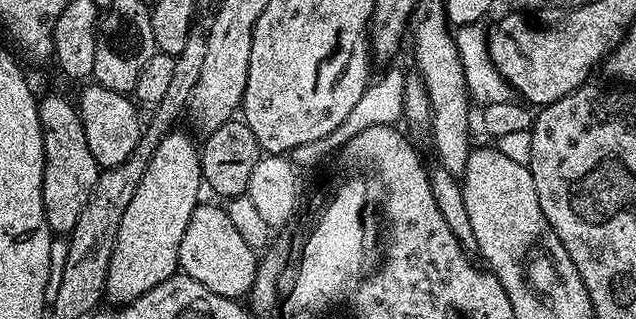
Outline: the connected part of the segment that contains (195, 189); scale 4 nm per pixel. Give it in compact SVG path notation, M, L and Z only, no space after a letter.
M180 128L173 129L172 133L160 141L158 148L154 148L154 156L142 176L142 184L138 184L134 191L134 197L122 215L122 224L118 224L118 240L114 240L114 252L110 252L110 264L104 281L104 293L109 303L130 303L177 273L182 236L186 236L186 224L190 224L190 216L201 201L200 190L202 191L202 175L198 142L190 135L183 134Z

